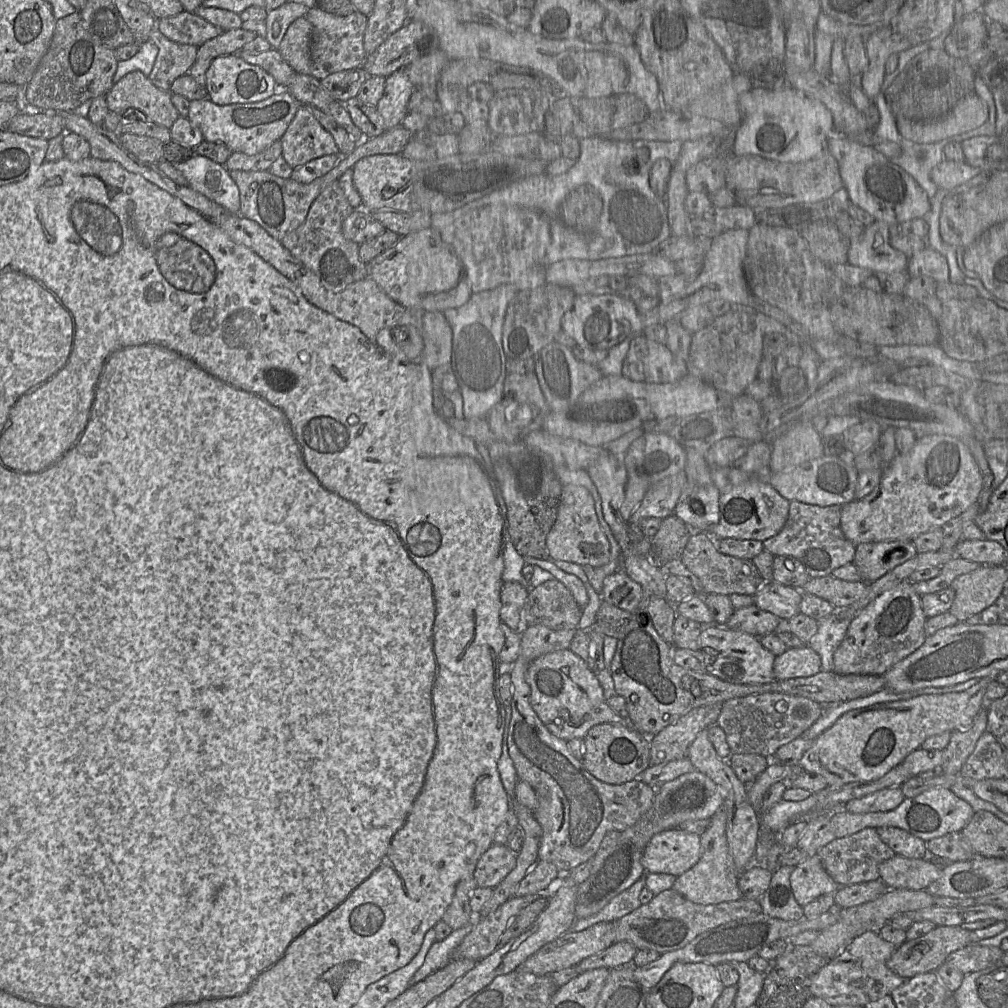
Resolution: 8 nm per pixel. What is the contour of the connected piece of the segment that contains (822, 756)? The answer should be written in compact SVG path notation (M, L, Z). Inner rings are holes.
M1004 677L981 678L962 692L925 694L850 710L813 740L798 764L806 772L823 776L828 786L879 779L901 764L911 752L919 749L928 737L969 729L985 706L988 684L999 679Z

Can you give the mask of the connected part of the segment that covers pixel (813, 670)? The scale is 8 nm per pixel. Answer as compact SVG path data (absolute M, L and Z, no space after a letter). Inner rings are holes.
M808 645L788 648L775 657L773 672L775 680L809 677L821 671L821 659Z

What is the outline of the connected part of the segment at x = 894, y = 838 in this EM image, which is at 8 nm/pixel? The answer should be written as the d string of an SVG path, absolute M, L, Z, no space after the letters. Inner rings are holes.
M898 827L876 828L881 840L888 845L896 855L906 858L928 858L926 842Z

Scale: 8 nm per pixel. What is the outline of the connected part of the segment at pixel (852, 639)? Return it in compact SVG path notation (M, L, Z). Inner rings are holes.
M909 580L901 582L877 596L852 618L844 639L834 652L833 671L841 675L884 675L892 666L924 644L927 638L925 634L926 620L921 596L914 590L912 582Z

